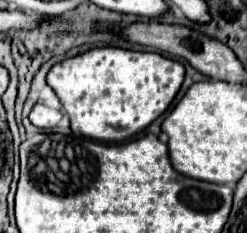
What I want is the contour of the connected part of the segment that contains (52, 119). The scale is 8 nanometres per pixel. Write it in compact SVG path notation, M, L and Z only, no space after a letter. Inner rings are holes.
M35 104L35 108L29 114L31 124L35 124L37 128L55 128L61 120L61 112L59 110L51 110L43 104Z

